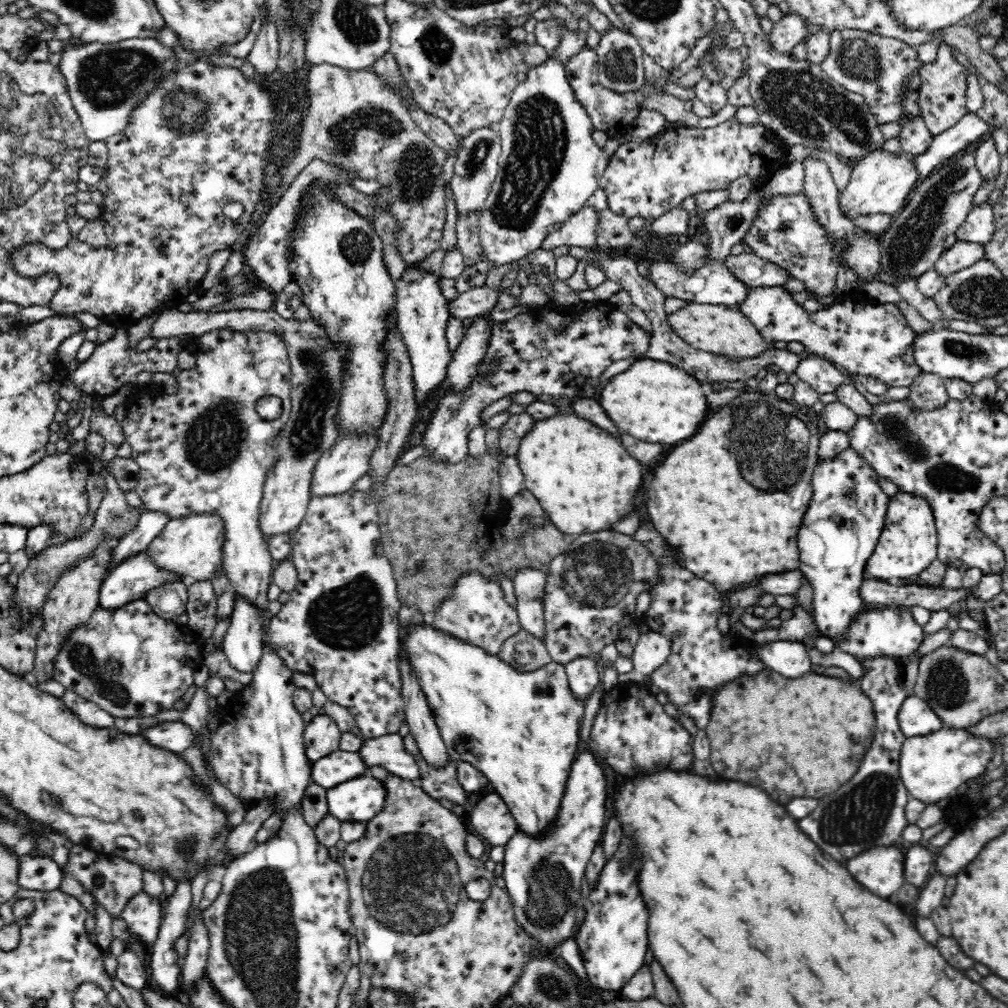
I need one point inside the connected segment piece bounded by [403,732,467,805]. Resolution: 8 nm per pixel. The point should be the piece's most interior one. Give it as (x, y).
(439, 783)

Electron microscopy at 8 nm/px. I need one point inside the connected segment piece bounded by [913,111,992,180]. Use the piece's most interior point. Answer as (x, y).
(968, 130)

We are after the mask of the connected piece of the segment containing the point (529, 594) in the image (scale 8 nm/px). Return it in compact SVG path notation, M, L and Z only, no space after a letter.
M530 567L517 570L513 578L515 609L521 620L521 627L543 640L545 620L543 596L547 573Z

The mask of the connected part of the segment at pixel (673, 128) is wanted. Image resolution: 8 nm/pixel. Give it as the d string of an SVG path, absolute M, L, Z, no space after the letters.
M731 117L722 124L708 128L670 123L660 134L639 143L634 140L622 143L609 157L599 188L605 190L608 206L612 212L629 219L642 216L645 220L658 220L660 216L670 212L696 192L728 189L731 182L742 175L768 177L772 171L786 164L787 151L786 143L760 122L750 126Z

